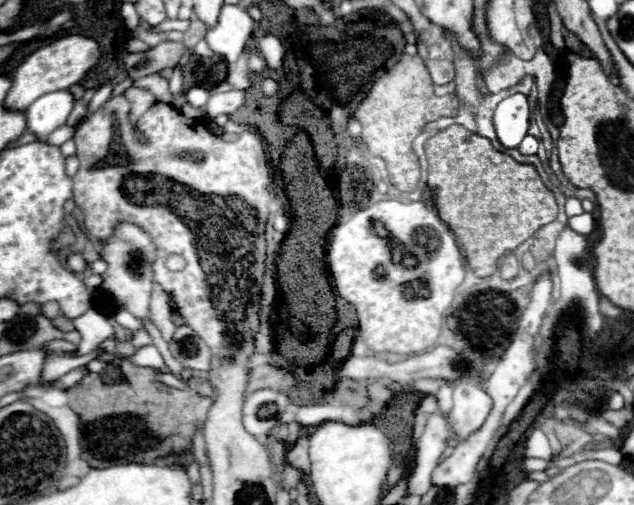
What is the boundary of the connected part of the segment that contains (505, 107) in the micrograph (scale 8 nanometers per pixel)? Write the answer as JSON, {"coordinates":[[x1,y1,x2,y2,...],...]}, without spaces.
{"coordinates":[[522,93,506,97,494,111,494,127,500,143,506,149,518,147,520,141,528,135,530,127,528,97]]}

